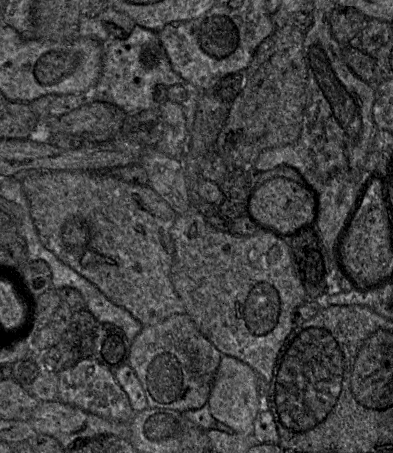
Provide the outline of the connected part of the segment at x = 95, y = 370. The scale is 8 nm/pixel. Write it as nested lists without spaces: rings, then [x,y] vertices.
[[[82,358],[57,373],[58,400],[86,412],[117,422],[129,422],[134,415],[127,394],[114,378],[113,372],[93,358]]]

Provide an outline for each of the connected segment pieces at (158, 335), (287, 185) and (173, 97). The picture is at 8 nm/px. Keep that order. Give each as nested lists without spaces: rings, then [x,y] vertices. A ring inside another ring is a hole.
[[[186,314],[172,315],[162,322],[143,326],[130,343],[128,365],[144,390],[148,408],[184,412],[202,408],[221,359],[221,352],[199,331]]]
[[[277,166],[261,172],[256,180],[247,204],[248,215],[261,227],[281,235],[289,236],[292,231],[314,223],[316,218],[317,201],[310,189],[298,180],[297,173],[285,166]]]
[[[81,13],[78,29],[78,38],[89,38],[103,45],[102,69],[95,87],[89,94],[90,99],[112,105],[120,109],[126,116],[133,116],[156,108],[154,92],[157,85],[167,87],[167,97],[173,102],[180,104],[187,98],[186,88],[182,85],[193,84],[173,70],[167,56],[163,56],[163,59],[151,69],[145,68],[141,63],[143,43],[158,40],[157,33],[135,26],[127,37],[110,39],[108,31],[98,17],[87,17]]]

